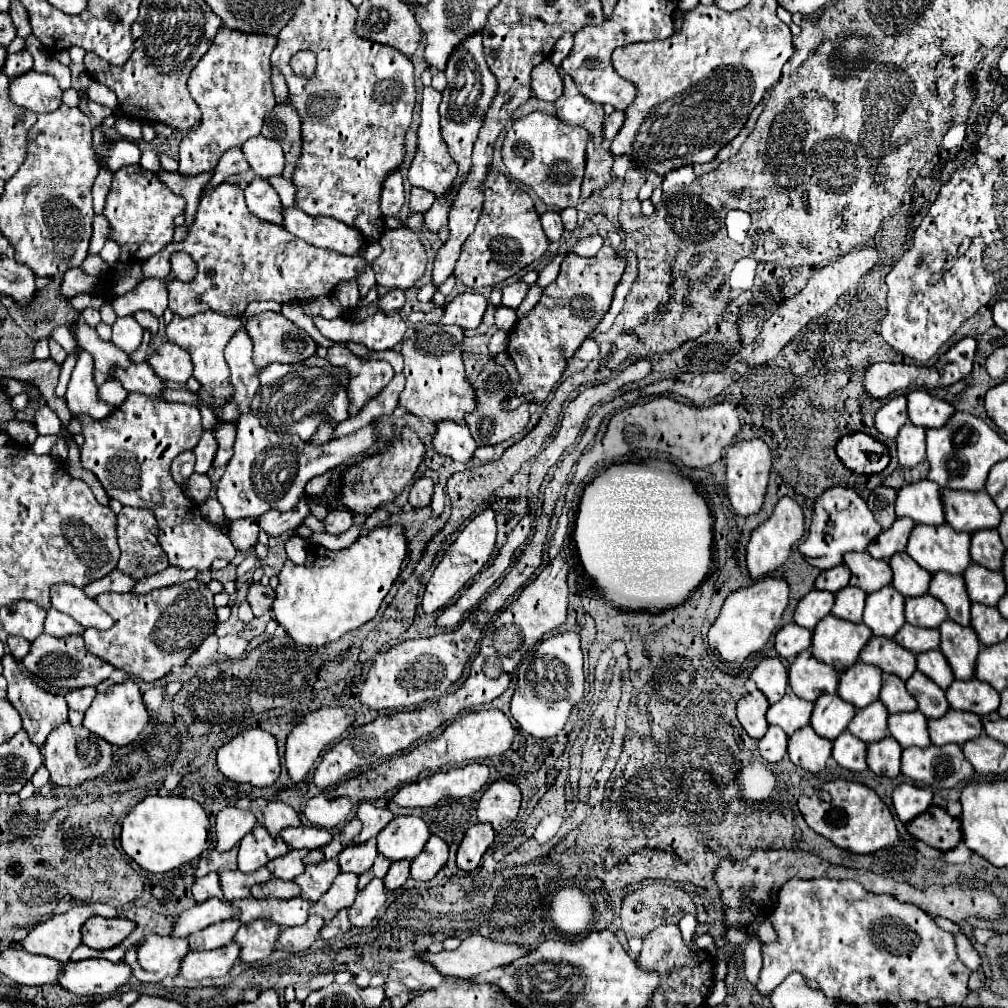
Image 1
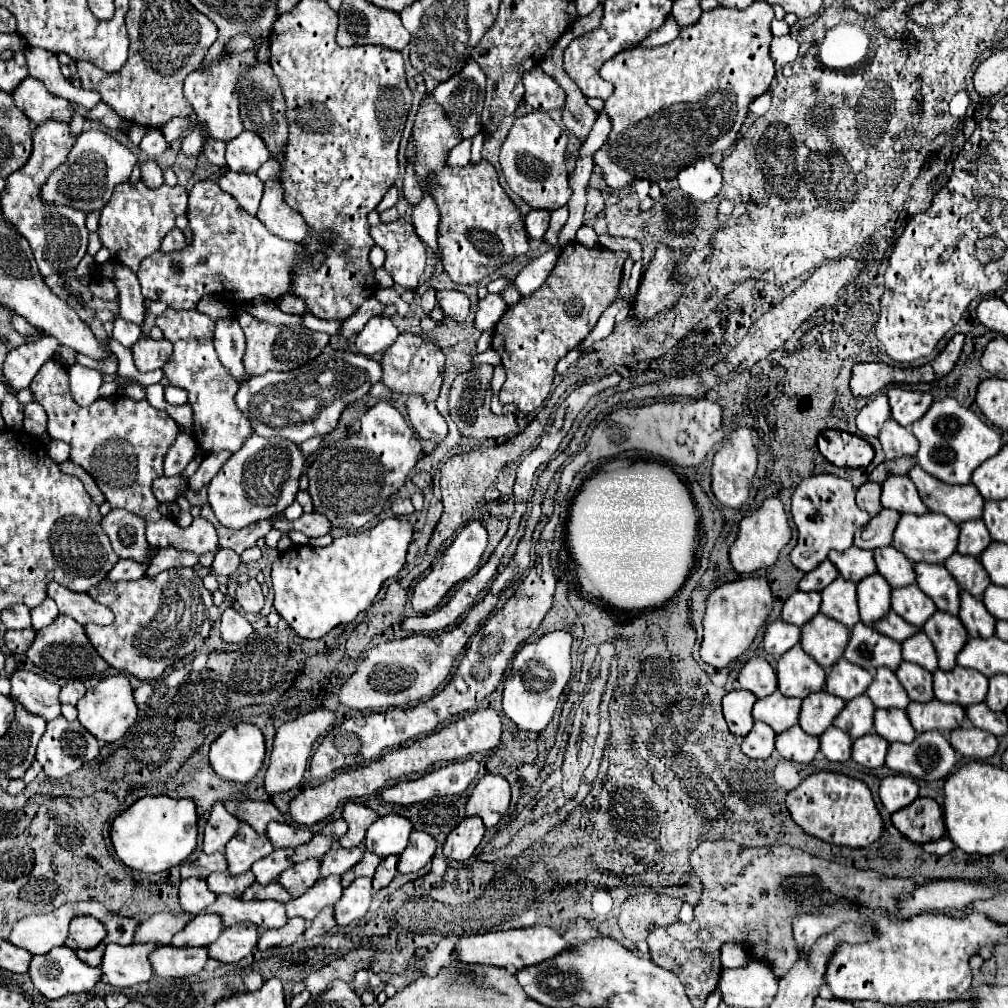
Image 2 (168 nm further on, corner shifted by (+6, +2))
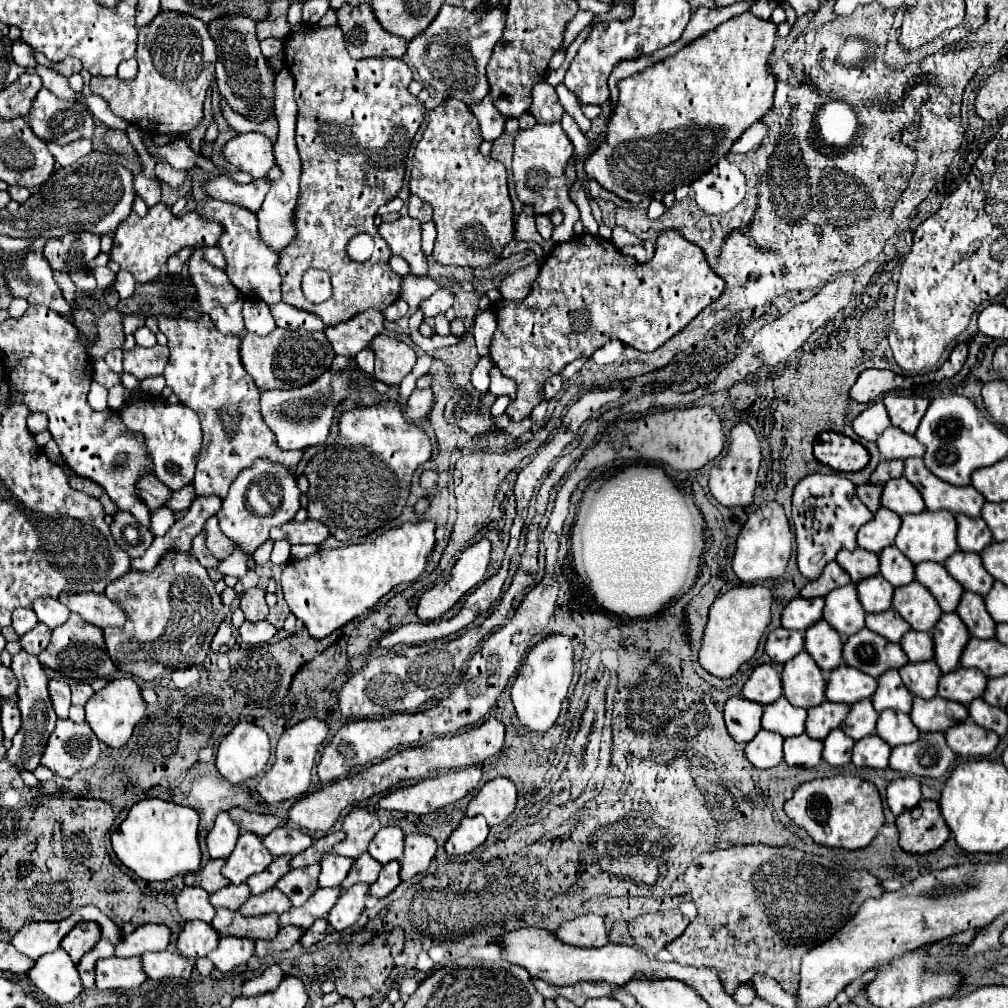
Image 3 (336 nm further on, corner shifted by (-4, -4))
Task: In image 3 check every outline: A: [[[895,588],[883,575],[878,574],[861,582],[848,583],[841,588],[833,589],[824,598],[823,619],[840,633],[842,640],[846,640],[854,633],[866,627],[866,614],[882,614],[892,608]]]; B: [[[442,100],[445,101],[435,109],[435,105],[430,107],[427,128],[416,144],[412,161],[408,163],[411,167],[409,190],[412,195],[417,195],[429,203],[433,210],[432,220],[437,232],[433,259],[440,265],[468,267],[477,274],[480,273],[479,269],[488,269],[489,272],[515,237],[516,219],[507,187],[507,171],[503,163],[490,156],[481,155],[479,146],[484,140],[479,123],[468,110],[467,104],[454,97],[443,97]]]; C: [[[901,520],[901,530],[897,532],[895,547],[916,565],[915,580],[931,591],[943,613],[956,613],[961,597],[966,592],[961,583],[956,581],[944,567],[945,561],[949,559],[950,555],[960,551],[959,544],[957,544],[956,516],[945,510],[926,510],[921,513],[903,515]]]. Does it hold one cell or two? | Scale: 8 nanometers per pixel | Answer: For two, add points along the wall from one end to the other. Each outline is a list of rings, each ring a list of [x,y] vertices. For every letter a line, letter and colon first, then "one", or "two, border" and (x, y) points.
A: two, border (856, 584), (858, 600), (866, 613)
B: one
C: two, border (943, 564), (934, 561), (923, 561), (916, 565)

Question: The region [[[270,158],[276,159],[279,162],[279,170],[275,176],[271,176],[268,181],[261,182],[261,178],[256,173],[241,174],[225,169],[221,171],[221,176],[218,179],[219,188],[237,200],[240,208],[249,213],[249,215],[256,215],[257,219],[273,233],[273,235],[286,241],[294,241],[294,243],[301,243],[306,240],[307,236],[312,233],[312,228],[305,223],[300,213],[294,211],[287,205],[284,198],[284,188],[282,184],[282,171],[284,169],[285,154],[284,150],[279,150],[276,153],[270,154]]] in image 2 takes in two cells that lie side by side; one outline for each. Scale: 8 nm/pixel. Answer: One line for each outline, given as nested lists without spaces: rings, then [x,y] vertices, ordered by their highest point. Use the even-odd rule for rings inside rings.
[[[284,150],[270,154],[270,158],[279,162],[279,170],[275,176],[271,176],[264,182],[263,196],[257,210],[257,219],[273,233],[273,235],[286,241],[301,243],[312,233],[312,228],[305,223],[300,213],[287,205],[284,198],[282,184],[282,171],[284,169]]]
[[[225,169],[218,179],[219,188],[237,200],[240,208],[256,215],[263,196],[264,182],[256,173],[241,174]]]

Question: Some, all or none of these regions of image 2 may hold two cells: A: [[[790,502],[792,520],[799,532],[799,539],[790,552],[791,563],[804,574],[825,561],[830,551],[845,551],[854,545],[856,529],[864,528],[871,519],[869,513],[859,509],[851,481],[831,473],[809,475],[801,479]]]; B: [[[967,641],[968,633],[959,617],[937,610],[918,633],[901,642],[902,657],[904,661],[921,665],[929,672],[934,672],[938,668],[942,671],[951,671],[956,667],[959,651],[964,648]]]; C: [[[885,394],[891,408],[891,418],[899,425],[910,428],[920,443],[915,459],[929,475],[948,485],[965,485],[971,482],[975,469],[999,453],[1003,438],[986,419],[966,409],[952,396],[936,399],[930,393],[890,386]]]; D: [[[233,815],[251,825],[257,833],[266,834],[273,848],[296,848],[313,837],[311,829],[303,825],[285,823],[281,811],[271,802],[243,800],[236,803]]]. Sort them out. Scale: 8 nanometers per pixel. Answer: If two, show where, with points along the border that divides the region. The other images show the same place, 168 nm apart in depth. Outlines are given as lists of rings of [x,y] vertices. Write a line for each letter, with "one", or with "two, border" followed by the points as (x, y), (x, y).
A: one
B: two, border (921, 628), (934, 648), (938, 667)
C: two, border (934, 398), (924, 413), (910, 427)
D: two, border (284, 822), (272, 820), (266, 826), (265, 833)

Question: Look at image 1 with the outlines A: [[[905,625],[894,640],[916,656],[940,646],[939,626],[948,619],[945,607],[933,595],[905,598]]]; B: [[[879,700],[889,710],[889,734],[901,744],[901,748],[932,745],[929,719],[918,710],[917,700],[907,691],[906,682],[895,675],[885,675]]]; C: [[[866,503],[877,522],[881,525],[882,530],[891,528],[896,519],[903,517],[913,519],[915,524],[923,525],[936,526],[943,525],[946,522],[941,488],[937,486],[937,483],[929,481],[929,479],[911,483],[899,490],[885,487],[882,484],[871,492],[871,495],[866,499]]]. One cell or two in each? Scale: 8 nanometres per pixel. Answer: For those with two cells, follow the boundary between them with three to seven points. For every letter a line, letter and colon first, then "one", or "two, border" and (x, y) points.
A: two, border (906, 622), (915, 626), (937, 628)
B: two, border (917, 710), (903, 712), (890, 714)
C: two, border (897, 490), (893, 510), (898, 517)

